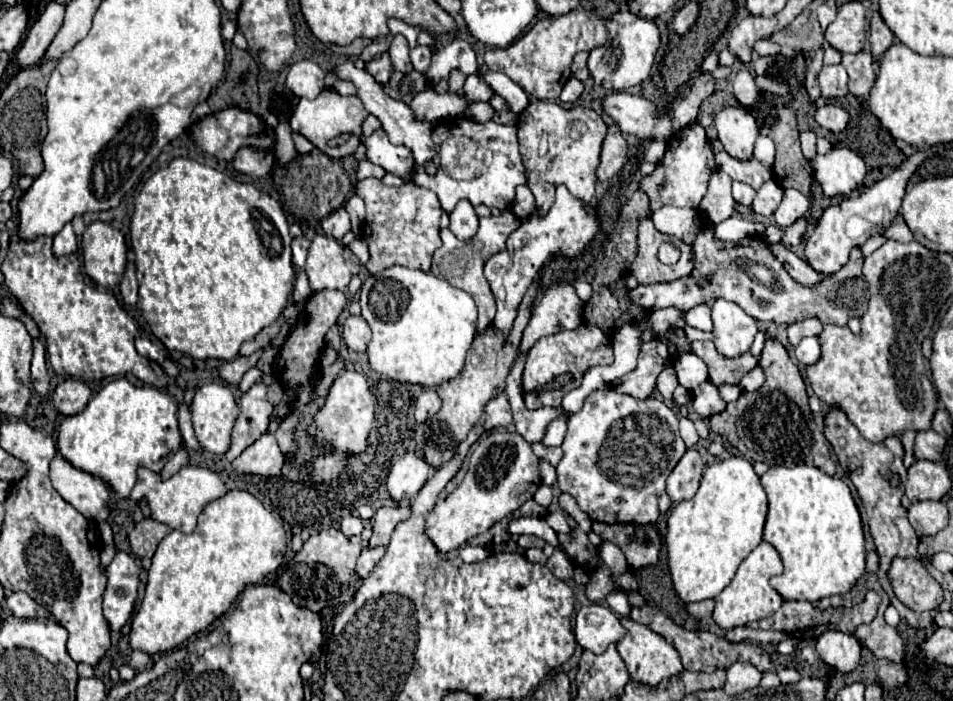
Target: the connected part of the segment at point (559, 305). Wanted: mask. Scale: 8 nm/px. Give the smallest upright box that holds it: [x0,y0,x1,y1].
[519,282,581,352]

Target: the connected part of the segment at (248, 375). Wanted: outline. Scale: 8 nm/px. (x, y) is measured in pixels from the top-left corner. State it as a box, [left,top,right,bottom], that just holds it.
[239,368,263,392]

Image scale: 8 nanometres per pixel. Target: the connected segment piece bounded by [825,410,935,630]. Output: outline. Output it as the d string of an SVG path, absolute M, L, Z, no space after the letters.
M831 410L827 414L825 438L831 442L839 464L845 468L851 482L855 484L859 498L865 506L865 512L869 516L869 530L871 530L871 536L875 540L877 554L881 558L877 578L879 578L883 590L891 598L891 604L899 610L901 620L905 620L911 628L917 628L917 630L929 628L933 624L935 610L929 610L929 612L909 610L899 598L895 598L889 576L887 576L893 558L915 556L917 554L917 542L919 542L915 530L911 528L911 524L907 520L907 510L901 506L901 496L905 492L905 482L907 482L907 468L903 466L903 446L901 446L899 438L887 438L881 444L871 444L859 434L859 430L847 420L847 416L841 410Z

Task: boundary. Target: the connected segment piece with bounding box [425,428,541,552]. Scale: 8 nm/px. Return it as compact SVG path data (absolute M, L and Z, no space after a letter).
M493 428L475 442L463 482L429 512L425 532L439 552L455 550L467 542L467 538L487 532L495 522L521 508L533 498L539 486L539 458L533 454L531 446L517 432Z

